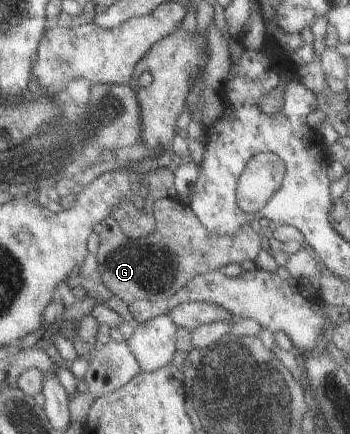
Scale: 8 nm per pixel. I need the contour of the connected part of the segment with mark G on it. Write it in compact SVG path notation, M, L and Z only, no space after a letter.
M177 198L157 199L152 204L152 217L155 222L154 228L145 236L141 234L139 238L121 233L117 225L118 221L114 221L111 216L99 222L103 228L98 233L99 245L95 253L97 260L95 274L99 275L99 283L104 284L113 296L117 296L127 305L132 300L165 300L174 295L191 277L207 271L219 271L225 264L240 265L245 260L253 261L259 250L264 247L264 233L256 233L249 225L243 225L232 235L211 234L196 219L188 204Z

